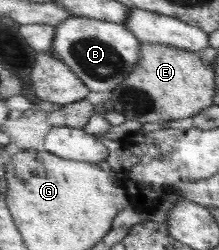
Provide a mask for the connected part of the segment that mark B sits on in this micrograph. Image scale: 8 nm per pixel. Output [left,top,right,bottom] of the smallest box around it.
[52,17,143,92]

